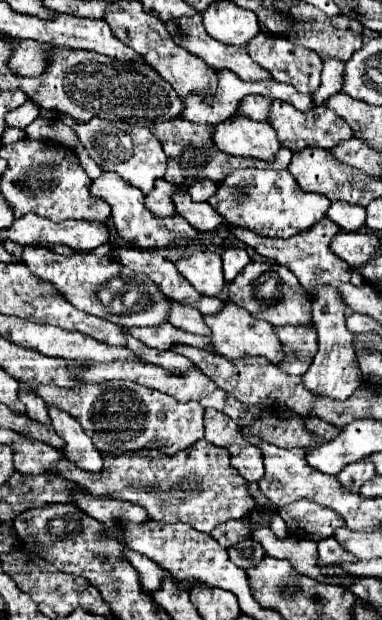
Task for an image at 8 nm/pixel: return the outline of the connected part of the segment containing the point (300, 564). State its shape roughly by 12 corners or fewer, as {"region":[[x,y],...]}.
{"region":[[270,528],[254,530],[268,556],[294,562],[300,574],[320,582],[338,584],[322,578],[316,568],[316,544],[310,540],[280,540]]}

